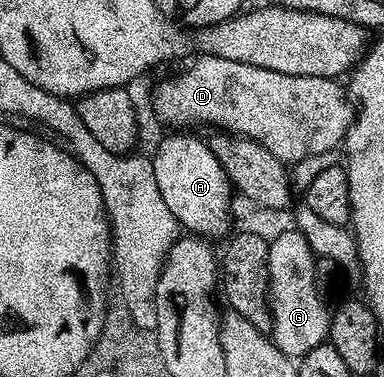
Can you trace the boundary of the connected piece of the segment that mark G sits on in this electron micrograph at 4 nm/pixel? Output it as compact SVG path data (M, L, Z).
M292 228L283 232L269 243L269 305L273 312L273 328L271 337L274 344L294 360L299 360L311 352L316 346L322 345L329 336L330 311L325 311L326 299L317 291L317 281L315 280L315 268L318 259L313 253L311 244L296 230Z

